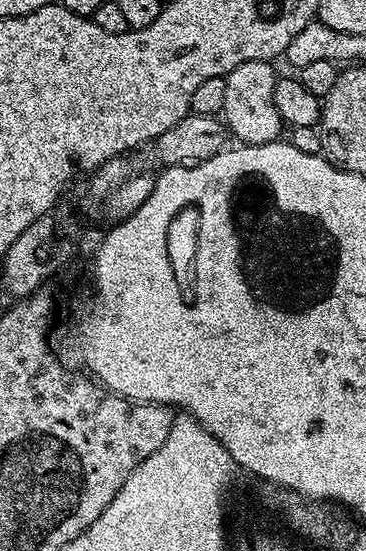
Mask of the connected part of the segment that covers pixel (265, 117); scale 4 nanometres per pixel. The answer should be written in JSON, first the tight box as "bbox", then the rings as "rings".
{"bbox":[223,60,283,146],"rings":[[[251,60],[239,64],[230,74],[225,75],[227,84],[227,100],[223,111],[223,121],[228,133],[237,137],[238,143],[246,146],[258,146],[268,142],[276,142],[282,137],[283,123],[275,108],[275,84],[279,77],[273,71],[272,61],[260,62]]]}

